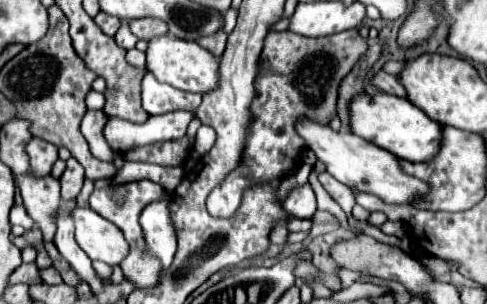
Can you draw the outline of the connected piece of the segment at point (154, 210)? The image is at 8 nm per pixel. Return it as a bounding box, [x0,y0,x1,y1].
[139,188,177,266]

